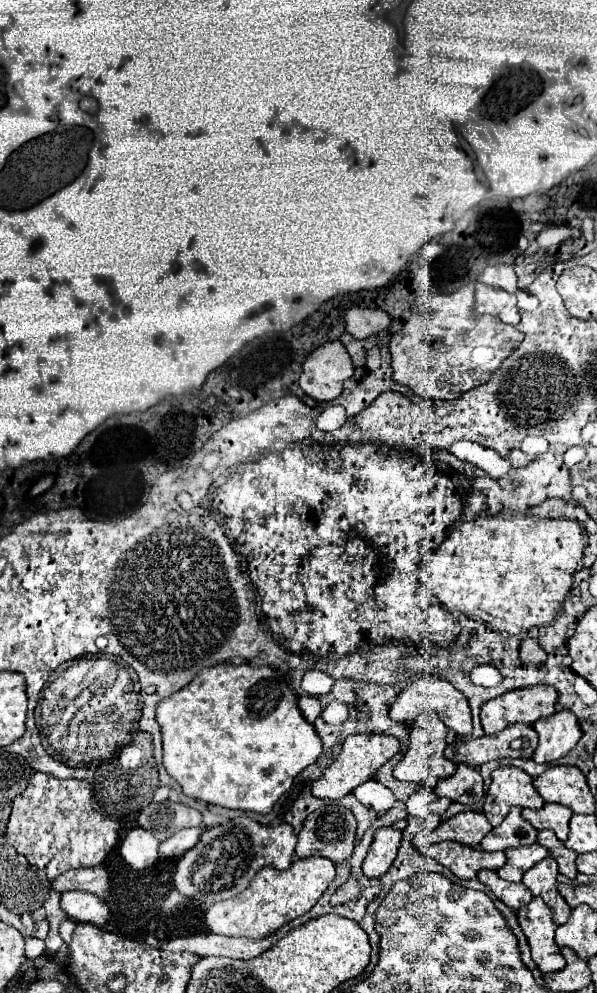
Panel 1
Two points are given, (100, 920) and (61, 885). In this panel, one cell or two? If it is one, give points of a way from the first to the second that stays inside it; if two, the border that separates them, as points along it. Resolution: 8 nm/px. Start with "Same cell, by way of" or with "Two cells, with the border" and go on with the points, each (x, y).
Two cells, with the border (61, 893), (83, 890), (84, 892), (95, 894), (102, 902), (107, 903)

